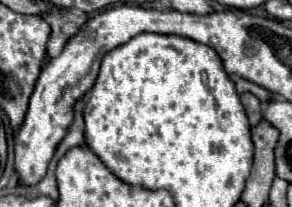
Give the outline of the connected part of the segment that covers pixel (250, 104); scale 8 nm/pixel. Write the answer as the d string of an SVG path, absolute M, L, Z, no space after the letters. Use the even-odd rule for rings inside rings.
M243 92L241 94L241 102L245 106L245 112L249 116L249 124L255 126L261 118L263 118L263 108L261 108L261 102L257 100L257 96L253 96L251 92Z

